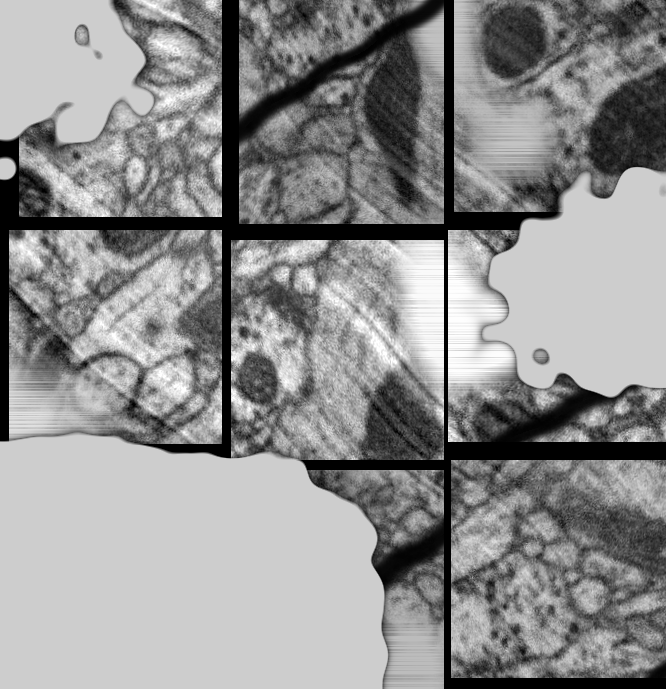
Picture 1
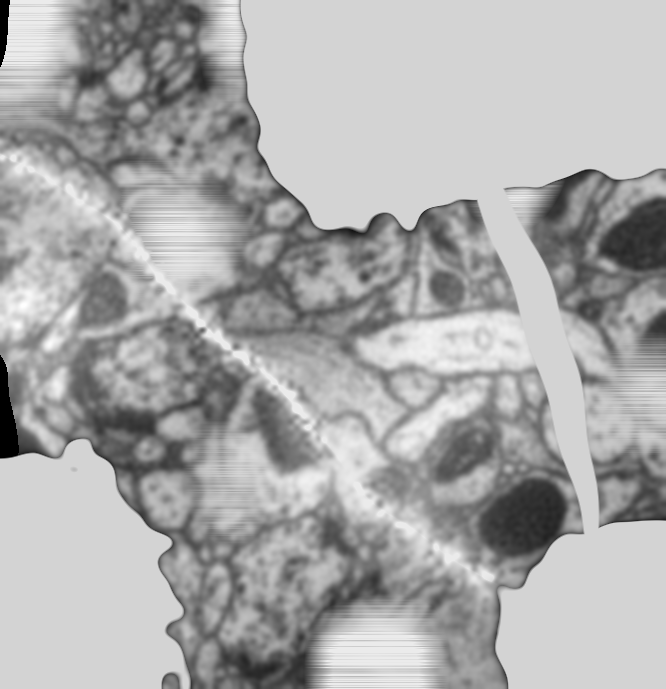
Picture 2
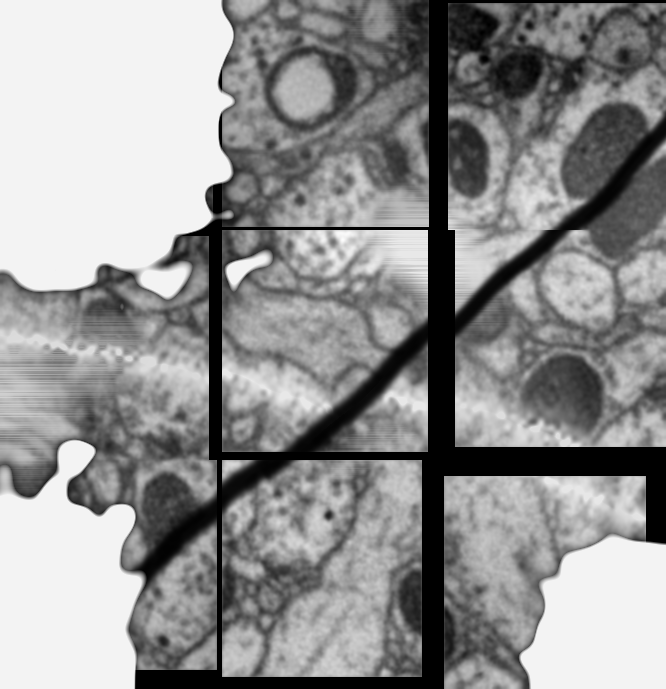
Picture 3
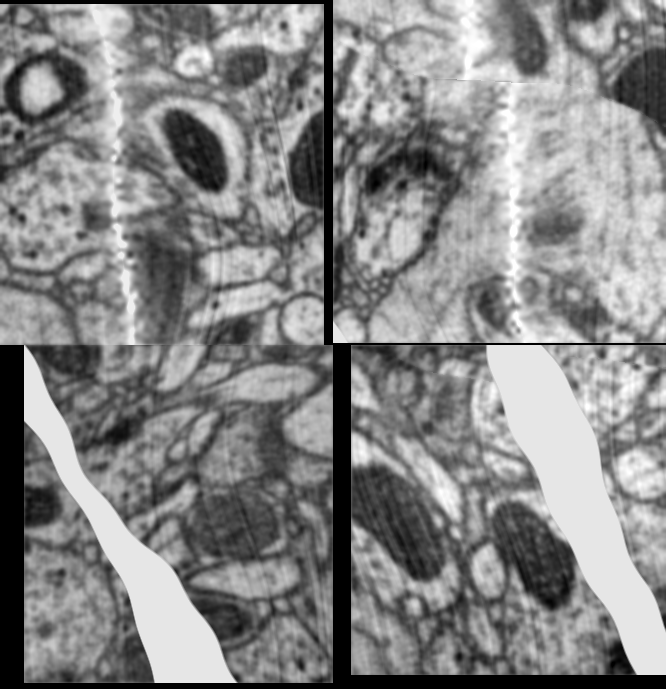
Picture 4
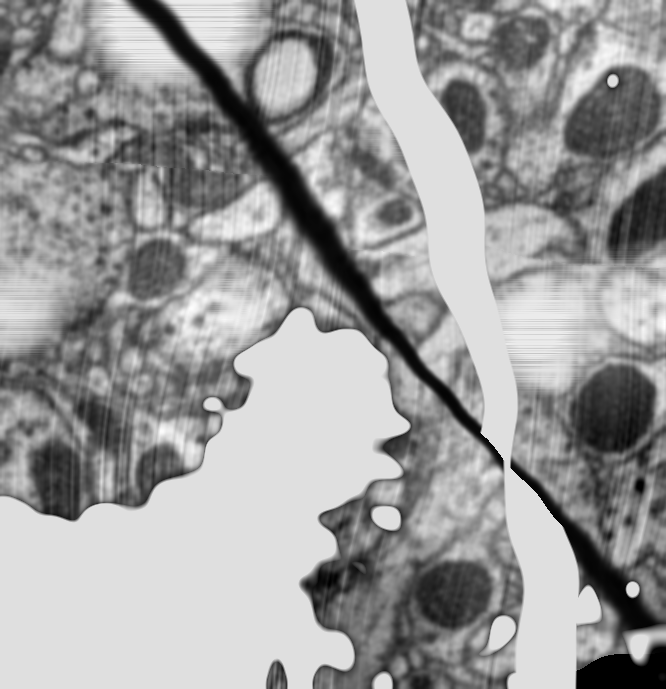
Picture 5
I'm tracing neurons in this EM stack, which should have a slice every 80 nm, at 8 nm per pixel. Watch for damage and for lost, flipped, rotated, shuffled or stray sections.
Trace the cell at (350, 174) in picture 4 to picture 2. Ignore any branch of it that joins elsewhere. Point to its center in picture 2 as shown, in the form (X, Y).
(219, 586)

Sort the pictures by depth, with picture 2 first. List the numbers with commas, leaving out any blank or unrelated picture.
2, 5, 3, 4, 1

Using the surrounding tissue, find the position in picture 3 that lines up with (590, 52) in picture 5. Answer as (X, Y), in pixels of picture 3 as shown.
(579, 91)

